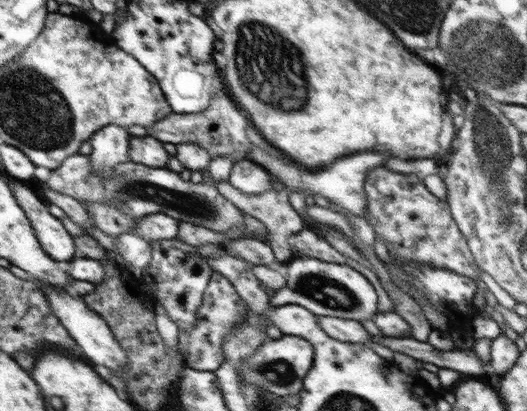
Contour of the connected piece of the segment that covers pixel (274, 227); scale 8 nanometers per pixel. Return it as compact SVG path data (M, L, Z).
M220 181L215 187L220 195L226 197L226 199L236 208L240 209L240 211L249 213L252 217L256 217L258 221L262 221L262 223L266 225L269 234L268 245L274 252L275 265L293 259L294 253L292 249L290 249L290 245L288 245L288 239L307 227L307 224L300 217L300 214L298 214L290 204L290 188L288 188L285 183L282 182L282 184L284 188L281 191L271 190L260 194L242 194L240 190L232 187L229 181Z

